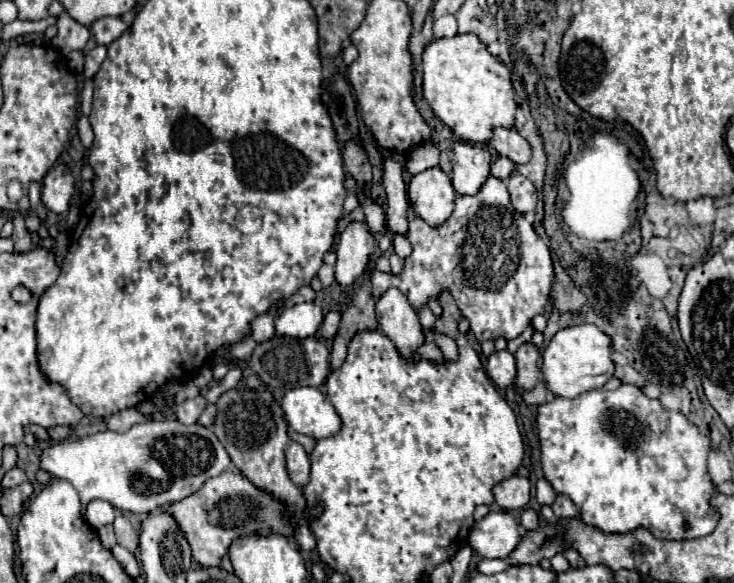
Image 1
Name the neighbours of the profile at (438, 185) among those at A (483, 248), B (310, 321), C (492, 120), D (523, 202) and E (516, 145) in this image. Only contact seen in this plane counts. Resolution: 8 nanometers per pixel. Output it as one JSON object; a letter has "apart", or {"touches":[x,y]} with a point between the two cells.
{"A":{"touches":[444,220]},"B":"apart","C":"apart","D":"apart","E":"apart"}

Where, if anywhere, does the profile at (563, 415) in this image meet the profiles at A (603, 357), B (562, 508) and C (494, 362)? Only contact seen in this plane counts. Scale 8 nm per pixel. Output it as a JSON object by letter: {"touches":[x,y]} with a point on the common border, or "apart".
{"A":{"touches":[579,395]},"B":{"touches":[572,502]},"C":"apart"}

